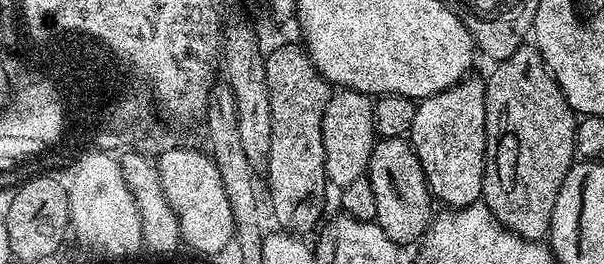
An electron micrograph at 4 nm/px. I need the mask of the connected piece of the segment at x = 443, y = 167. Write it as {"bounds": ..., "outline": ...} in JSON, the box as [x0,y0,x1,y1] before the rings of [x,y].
{"bounds":[408,76,486,208],"outline":[[[467,76],[444,92],[421,99],[421,101],[418,102],[416,117],[412,119],[412,128],[408,135],[408,141],[410,145],[414,147],[420,164],[424,168],[424,176],[430,185],[431,195],[433,195],[437,201],[439,198],[439,200],[443,202],[441,205],[446,208],[471,206],[473,202],[479,201],[482,197],[482,177],[486,175],[486,84],[481,77],[479,79],[474,77],[475,76]]]}

